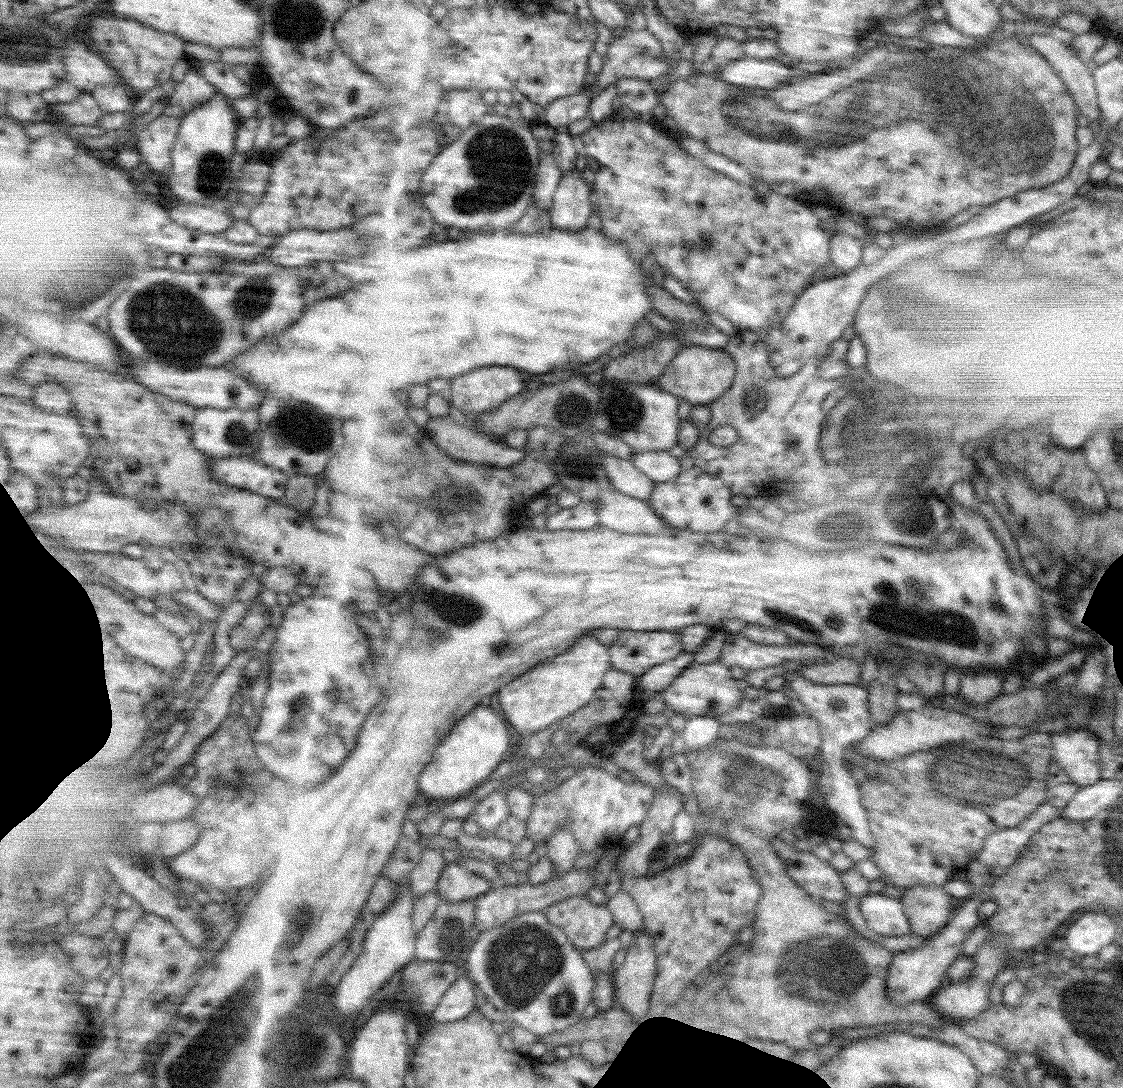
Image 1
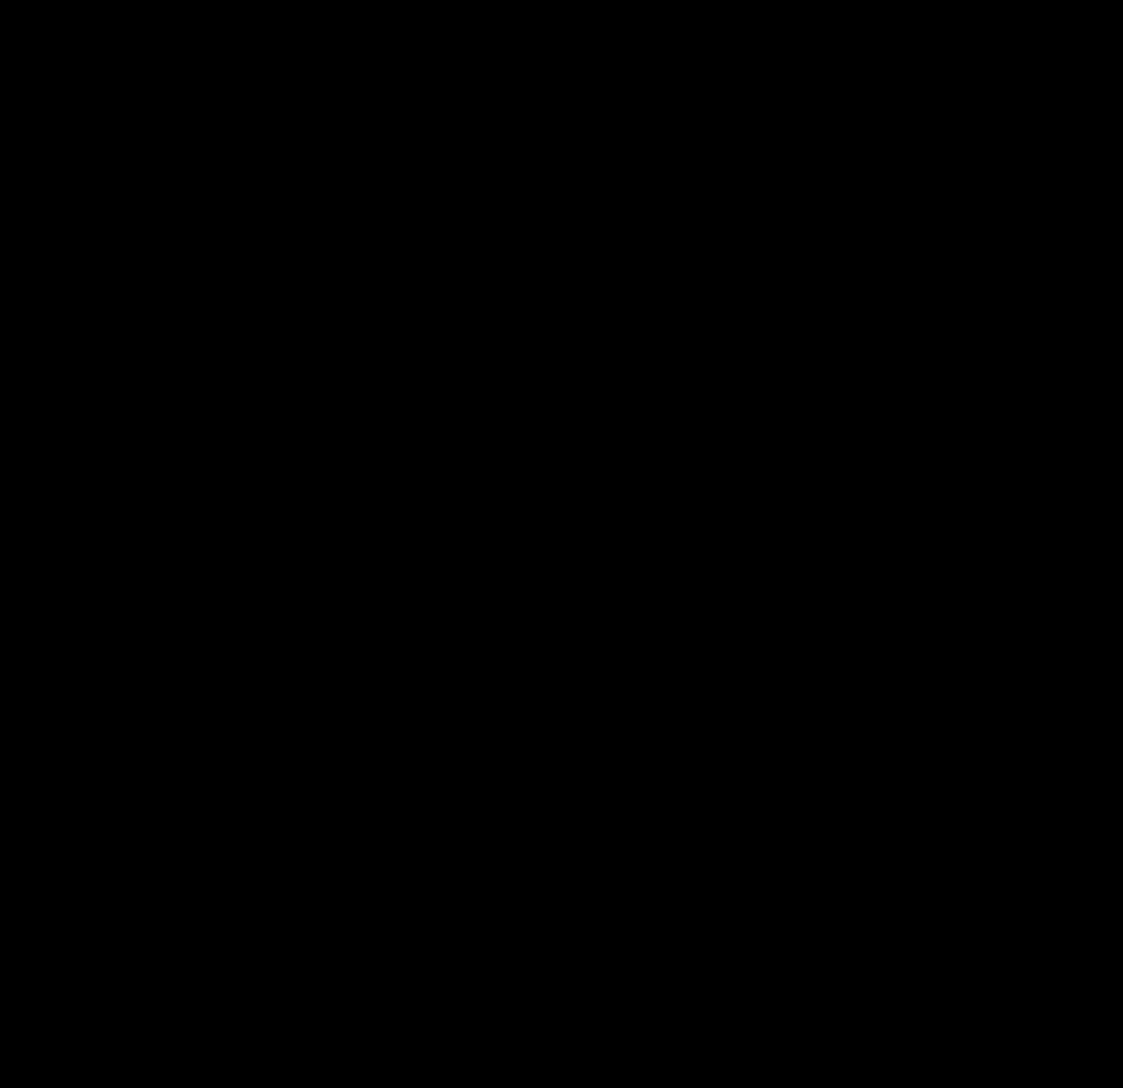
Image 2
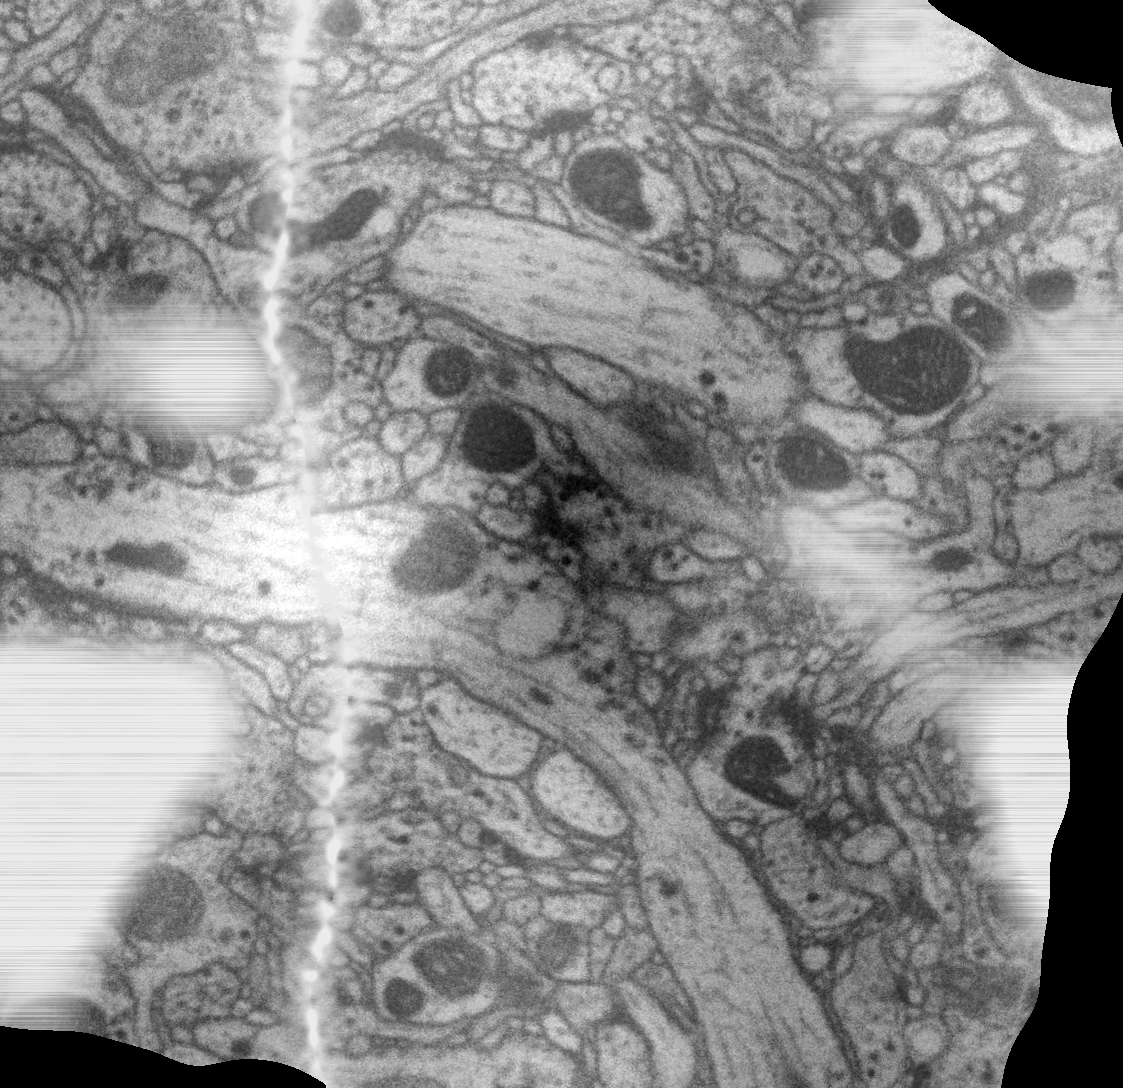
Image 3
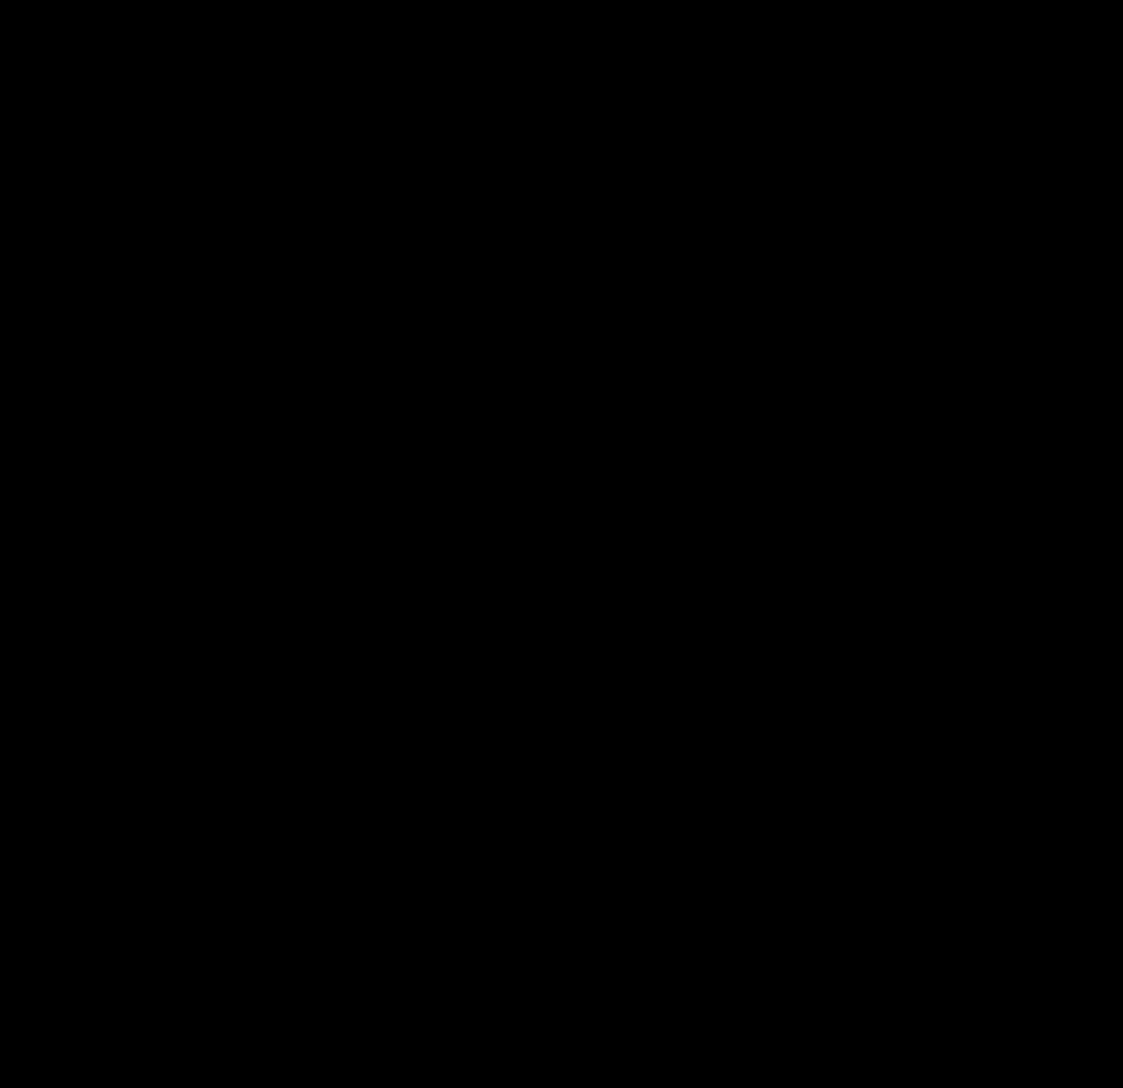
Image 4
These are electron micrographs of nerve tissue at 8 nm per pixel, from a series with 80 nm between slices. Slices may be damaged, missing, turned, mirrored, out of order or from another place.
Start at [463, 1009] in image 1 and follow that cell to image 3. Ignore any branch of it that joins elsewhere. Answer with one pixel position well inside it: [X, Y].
[556, 1031]

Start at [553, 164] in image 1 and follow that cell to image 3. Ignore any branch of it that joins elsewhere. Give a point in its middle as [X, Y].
[548, 211]

